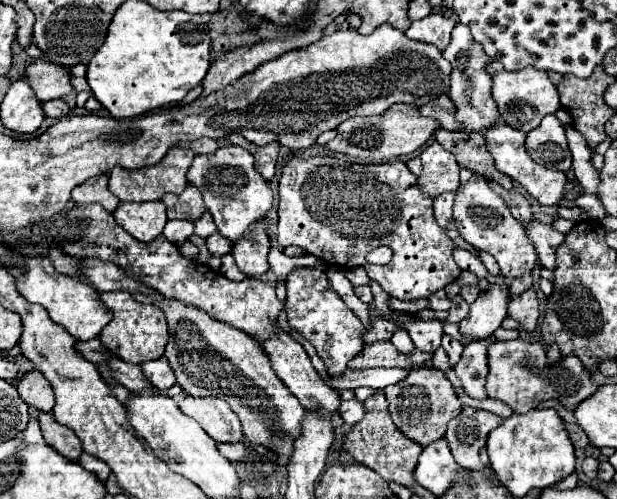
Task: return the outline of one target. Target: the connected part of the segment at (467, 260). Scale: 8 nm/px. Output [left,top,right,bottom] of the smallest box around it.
[453,248,489,280]

